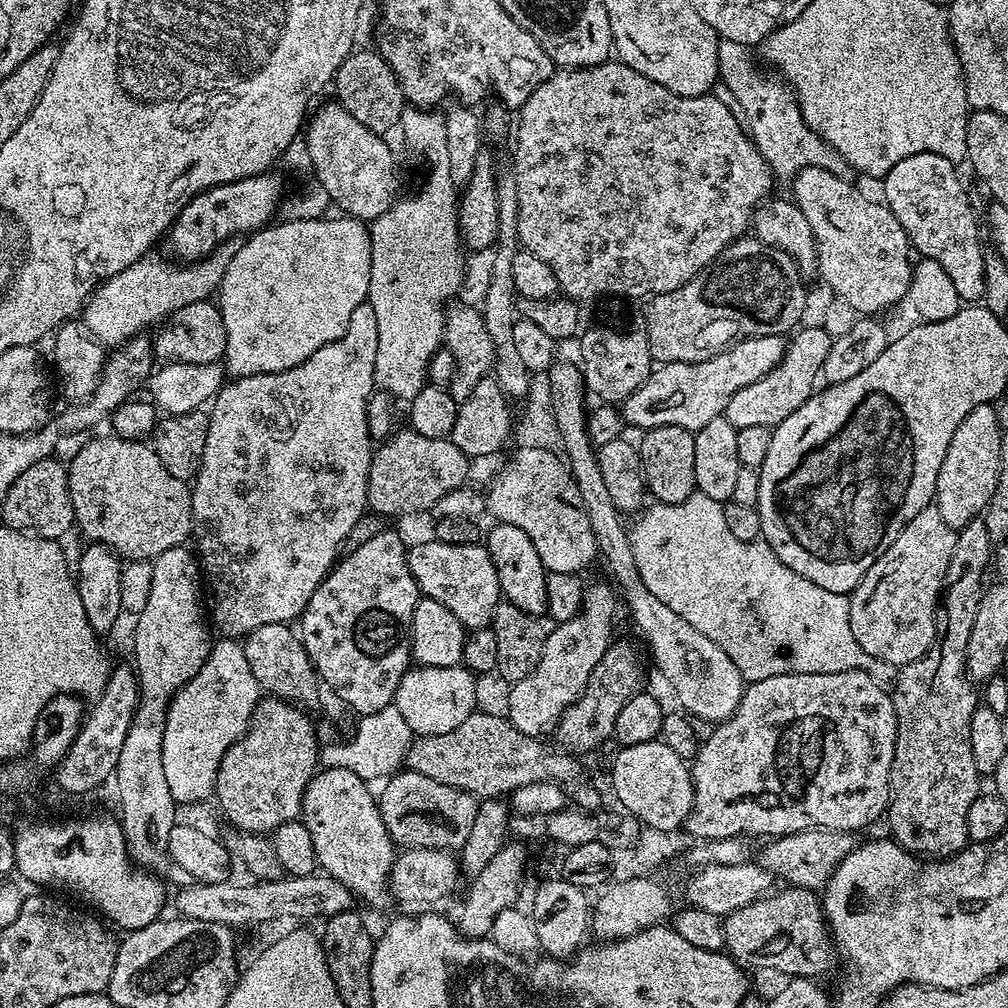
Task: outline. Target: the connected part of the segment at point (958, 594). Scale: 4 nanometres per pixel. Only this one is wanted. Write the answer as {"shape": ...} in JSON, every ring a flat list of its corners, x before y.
{"shape":[[982,518,966,522,966,526,957,531,954,558,950,558,944,579,946,587,938,612,942,623,938,628,936,643,926,650,926,654,922,654,922,658,903,665,902,670,897,671,891,693,896,711,896,741,894,762,890,766,892,799,888,802,886,821,892,827,891,839,901,844,907,852,915,852,925,858,953,856,955,852,968,847,966,814,970,811,970,802,974,802,974,798,982,792,982,777,974,762,974,750,970,750,970,718,974,718,974,710,978,706,978,688,967,673,966,650,970,630,974,630,974,618,978,618,978,602,986,587,984,575,988,568,990,572,993,560,994,542,986,530,986,522]]}

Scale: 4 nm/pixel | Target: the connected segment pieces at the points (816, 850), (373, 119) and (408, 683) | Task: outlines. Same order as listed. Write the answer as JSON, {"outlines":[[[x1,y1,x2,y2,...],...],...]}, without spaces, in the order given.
{"outlines":[[[807,828,789,836,777,836,769,839,768,844,761,850,758,862,772,875,785,885,793,888,823,889,834,870,850,854,858,843,855,832,842,830,826,830,825,828]],[[353,50,346,57,336,72,334,81,336,94,334,96,358,122,362,122,362,125,372,132,381,134,398,121,398,116,402,114,406,101,394,70,390,70,390,66,381,58,379,51,371,51]],[[462,664,454,667,414,666,404,673,395,691,393,704,406,720,413,735,446,734,460,726,477,709,476,680,475,673]]]}

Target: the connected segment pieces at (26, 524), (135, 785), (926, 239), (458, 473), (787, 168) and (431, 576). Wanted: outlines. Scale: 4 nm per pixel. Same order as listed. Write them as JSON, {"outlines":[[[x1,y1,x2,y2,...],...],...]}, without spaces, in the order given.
{"outlines":[[[56,458,36,462,14,482,2,502,3,523,7,527,41,536,43,540,59,541,68,531,73,531,76,515,68,489,68,469]],[[185,545,171,547,156,556,152,563,150,596,135,621,134,668,140,680,139,704,118,758,114,785,120,804,118,819,133,863,147,871,163,874,167,883,181,888,195,880,192,874,172,862,168,853,169,833,178,822,178,805,170,793,162,764,162,742,165,741,172,699,205,666,214,642,210,638,212,630,202,600,202,568,195,553]],[[910,154,910,158,902,158,894,170,890,170,882,178,884,184,883,203,892,211,894,218,906,230,909,245,920,251,919,255,925,260,938,262,942,270,954,282,954,290,958,290,961,301,976,302,984,295,984,254,980,248,980,232,976,229,976,212,968,201,968,192,960,181,957,165,951,164,942,154]],[[411,430,393,431,373,451,368,475,368,508,380,517,427,513,450,490,465,487,470,457,451,438,426,438]],[[721,40,718,50,719,81,741,103,746,130,755,148,766,159,777,176,795,177,804,168,826,169,836,176,844,176,848,167,820,136,814,134,802,118,796,95,787,81,770,73,751,59,751,52,742,43]],[[429,538,425,544,411,545,408,548,408,565,410,574,414,574,414,582,420,587,421,597,442,602,458,622,462,622,465,630,487,628,491,625,492,615,496,607,502,603,500,587,498,586,498,570,494,570,494,562,490,558,487,547,483,543,447,544,435,538]]]}

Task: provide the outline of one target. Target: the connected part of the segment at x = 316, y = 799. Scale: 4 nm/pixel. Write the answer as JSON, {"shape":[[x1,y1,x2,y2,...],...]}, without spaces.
{"shape":[[324,768,308,783,300,814,314,841,317,865,342,882,355,897,361,896,370,907,380,908,390,900,388,879,398,848,382,822,377,797,368,788,369,781,350,770]]}

